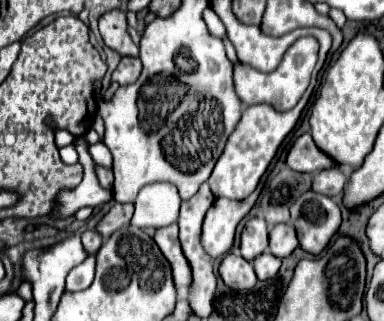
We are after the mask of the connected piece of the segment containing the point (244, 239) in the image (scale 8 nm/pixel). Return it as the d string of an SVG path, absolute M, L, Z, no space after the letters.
M250 218L240 236L240 254L250 262L268 250L268 226L262 218Z

